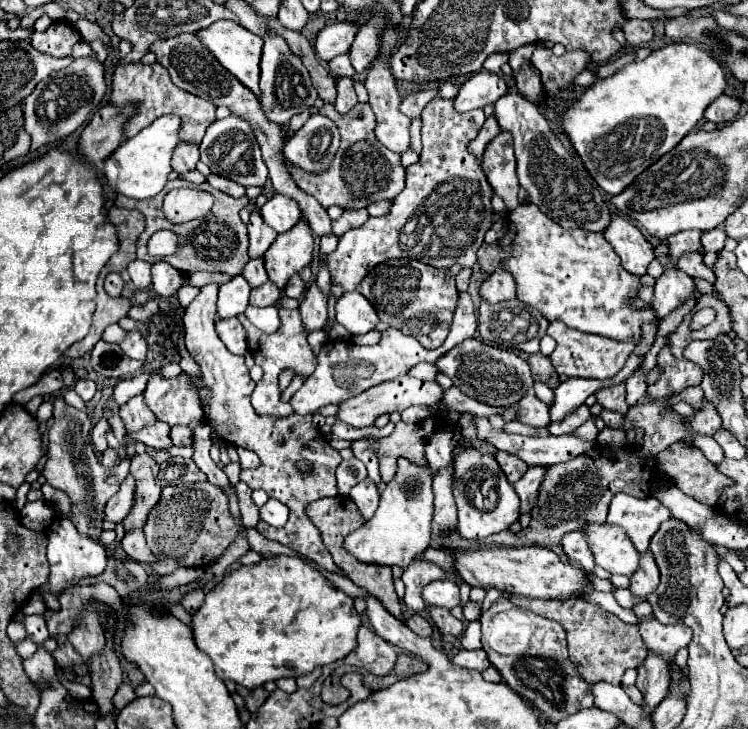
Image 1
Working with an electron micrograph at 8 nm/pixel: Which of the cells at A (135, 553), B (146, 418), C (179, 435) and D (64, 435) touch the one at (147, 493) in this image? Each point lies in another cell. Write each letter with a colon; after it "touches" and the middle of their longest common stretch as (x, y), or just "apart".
A: touches (134, 529)
B: apart
C: apart
D: touches (129, 464)

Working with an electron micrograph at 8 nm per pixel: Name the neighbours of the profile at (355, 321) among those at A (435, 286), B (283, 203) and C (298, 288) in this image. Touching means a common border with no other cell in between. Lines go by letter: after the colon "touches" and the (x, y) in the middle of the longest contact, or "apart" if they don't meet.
A: touches (370, 304)
B: apart
C: apart

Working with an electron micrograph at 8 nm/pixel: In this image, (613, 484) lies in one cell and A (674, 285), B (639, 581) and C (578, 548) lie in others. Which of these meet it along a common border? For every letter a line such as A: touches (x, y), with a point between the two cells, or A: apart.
A: apart
B: apart
C: touches (562, 545)

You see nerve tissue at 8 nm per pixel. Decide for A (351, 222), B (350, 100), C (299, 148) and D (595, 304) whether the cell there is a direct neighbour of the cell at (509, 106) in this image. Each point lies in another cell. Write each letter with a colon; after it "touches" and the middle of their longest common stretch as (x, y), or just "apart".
A: apart
B: apart
C: apart
D: touches (559, 224)

